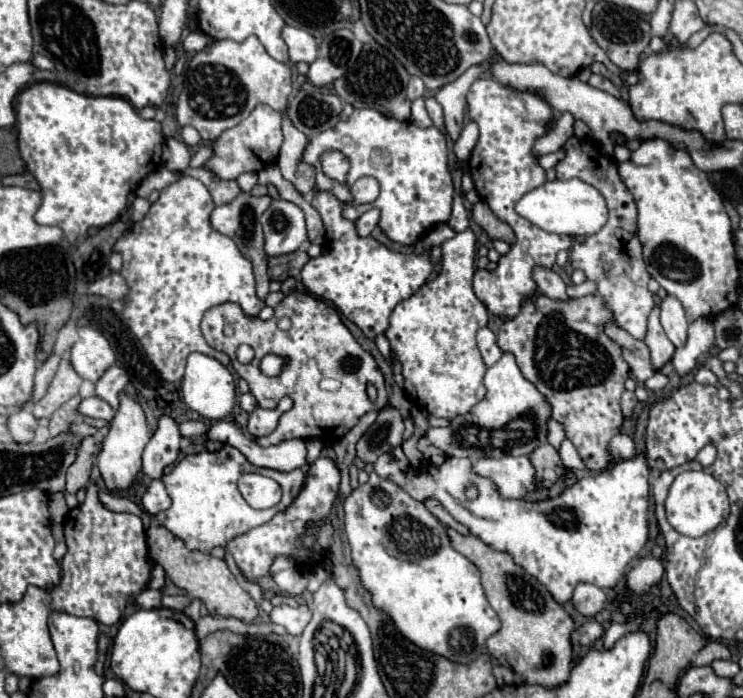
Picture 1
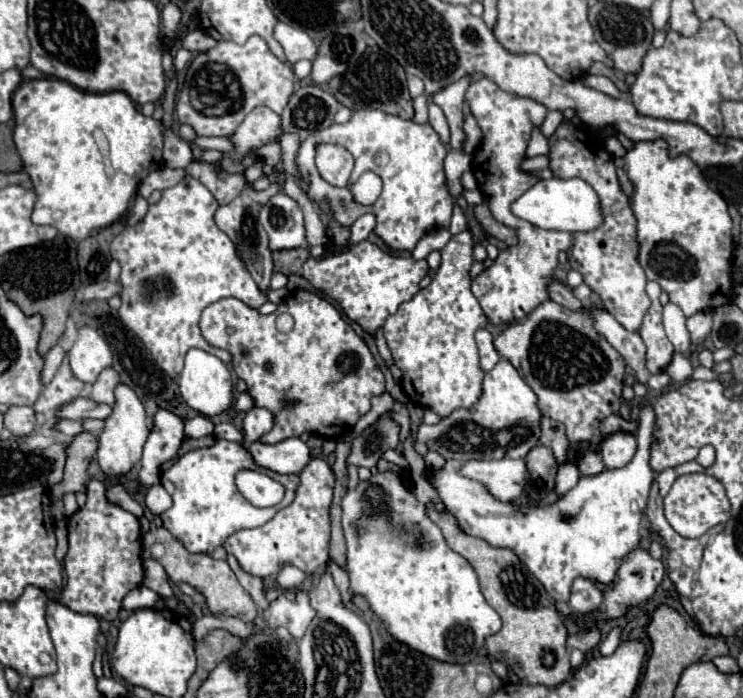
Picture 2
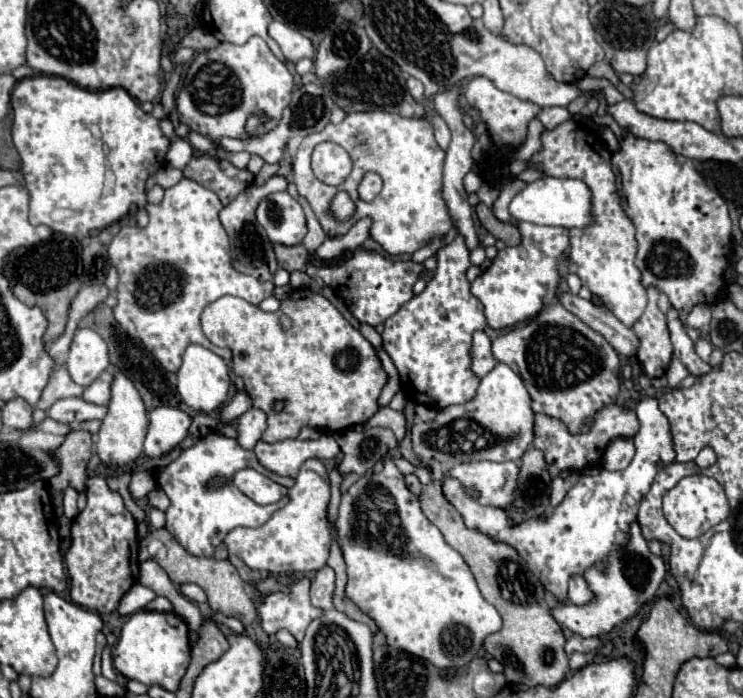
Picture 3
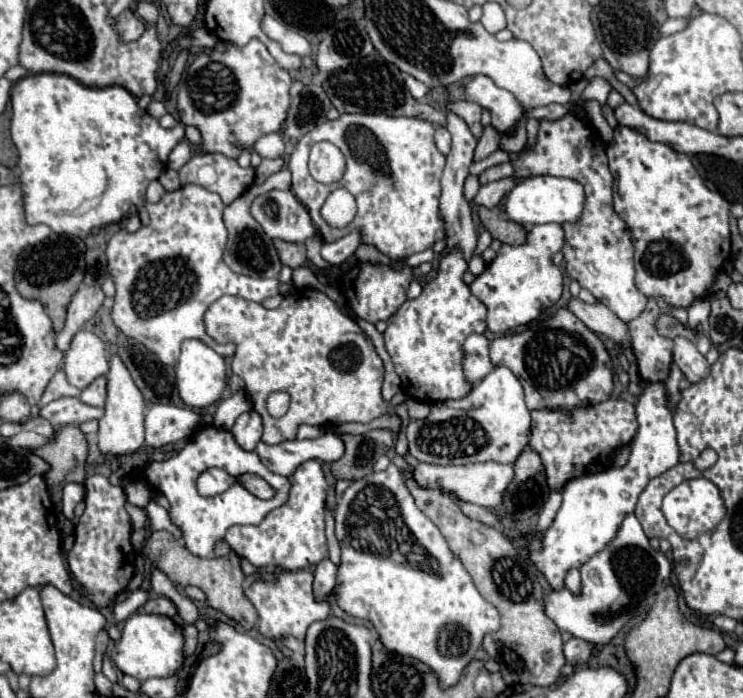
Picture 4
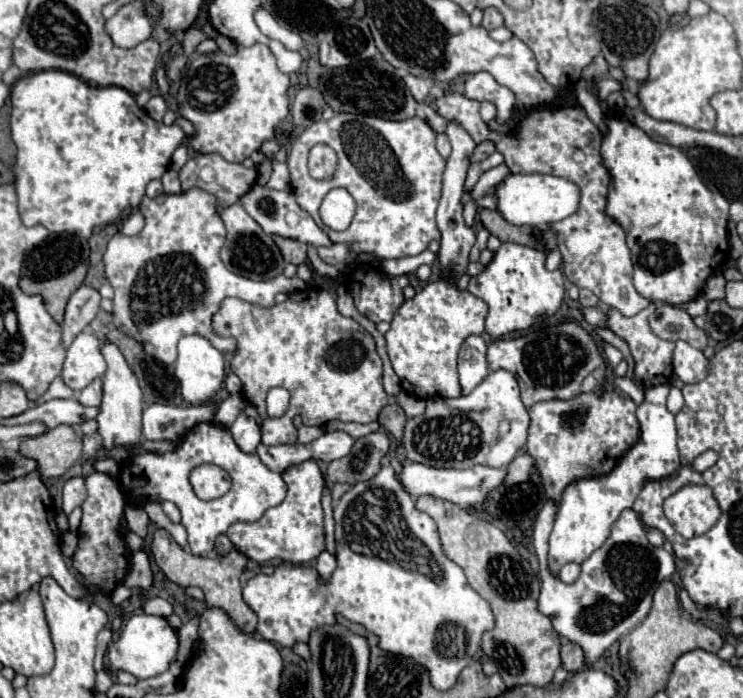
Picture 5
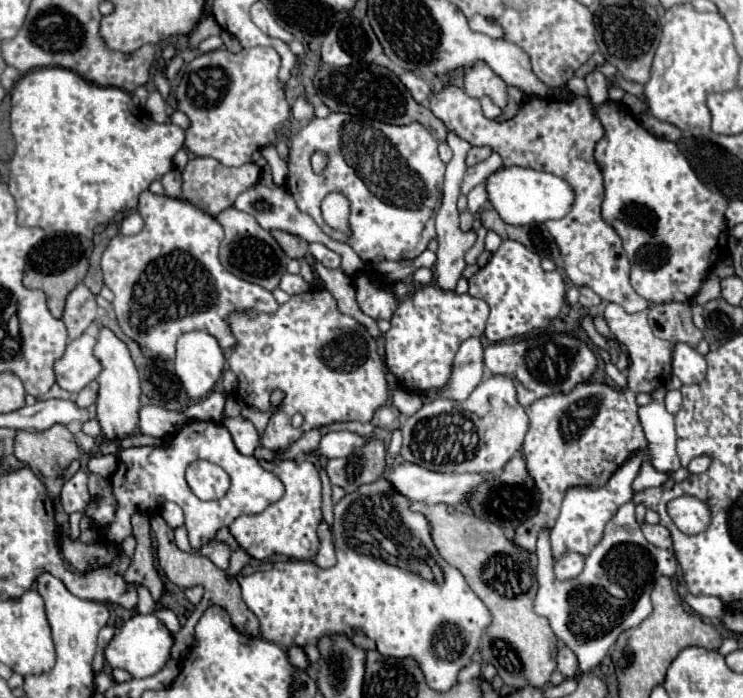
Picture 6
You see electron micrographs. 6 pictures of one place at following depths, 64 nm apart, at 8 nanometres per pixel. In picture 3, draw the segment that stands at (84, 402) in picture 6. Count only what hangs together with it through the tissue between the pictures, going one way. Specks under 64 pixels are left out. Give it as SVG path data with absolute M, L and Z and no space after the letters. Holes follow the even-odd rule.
M104 370L104 374L100 374L100 378L96 378L96 382L92 382L84 390L82 398L86 402L92 402L92 404L108 404L110 402L110 384L112 384L112 378L114 378L114 374Z

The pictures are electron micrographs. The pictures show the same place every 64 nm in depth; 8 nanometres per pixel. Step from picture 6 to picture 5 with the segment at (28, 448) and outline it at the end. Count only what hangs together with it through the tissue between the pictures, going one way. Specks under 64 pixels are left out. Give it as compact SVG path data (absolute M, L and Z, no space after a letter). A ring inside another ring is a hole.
M56 426L54 430L48 430L42 436L28 438L24 444L20 444L20 454L38 462L38 472L50 492L56 482L58 486L62 486L62 482L82 474L82 438L74 432L72 426Z

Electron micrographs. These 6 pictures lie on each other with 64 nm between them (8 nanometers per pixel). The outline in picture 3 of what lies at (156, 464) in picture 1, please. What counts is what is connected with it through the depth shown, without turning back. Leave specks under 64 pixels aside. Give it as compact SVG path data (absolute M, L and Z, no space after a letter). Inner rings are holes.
M160 406L150 412L150 424L148 424L148 436L144 442L144 454L148 458L160 458L166 456L170 450L174 450L186 436L190 426L190 416L182 410ZM146 470L146 472L138 472L138 474L132 474L130 494L132 494L136 500L138 500L138 498L144 498L154 486L156 486L154 472L150 472L150 470Z

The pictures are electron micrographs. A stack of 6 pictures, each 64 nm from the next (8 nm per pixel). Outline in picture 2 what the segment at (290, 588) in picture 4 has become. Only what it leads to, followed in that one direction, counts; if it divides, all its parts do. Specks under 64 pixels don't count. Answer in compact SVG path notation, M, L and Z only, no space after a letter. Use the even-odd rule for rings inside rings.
M302 590L296 592L294 602L288 602L284 596L280 596L264 612L268 628L284 626L284 628L288 628L288 632L294 638L302 638L302 634L306 632L306 628L314 616L316 616L316 612L312 610L312 606L308 602L308 594Z

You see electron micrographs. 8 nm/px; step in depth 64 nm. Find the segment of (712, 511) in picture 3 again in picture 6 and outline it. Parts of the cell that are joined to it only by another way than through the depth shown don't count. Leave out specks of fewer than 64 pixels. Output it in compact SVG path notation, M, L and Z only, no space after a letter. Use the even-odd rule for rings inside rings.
M684 494L684 496L670 500L666 508L668 508L672 522L678 526L678 530L688 536L704 532L712 518L708 504L692 494Z

